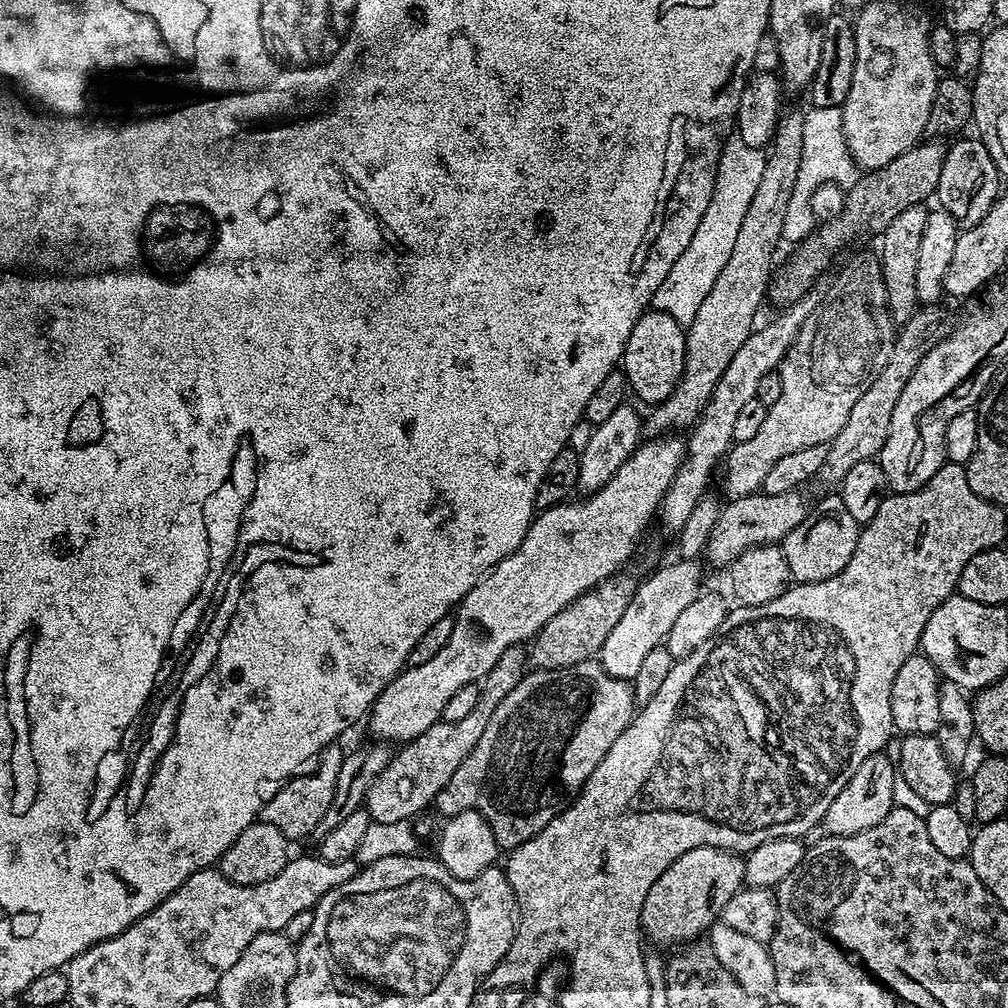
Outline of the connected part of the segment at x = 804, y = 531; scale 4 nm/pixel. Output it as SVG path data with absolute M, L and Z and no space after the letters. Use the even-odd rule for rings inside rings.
M824 494L820 501L813 503L808 510L808 516L790 534L786 534L782 541L786 566L790 566L793 581L798 584L817 584L826 578L834 578L850 562L854 554L854 546L858 546L861 524L846 510L846 502L838 494Z

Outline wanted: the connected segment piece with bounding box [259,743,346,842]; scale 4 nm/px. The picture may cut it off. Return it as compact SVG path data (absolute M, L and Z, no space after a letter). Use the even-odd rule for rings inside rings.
M339 743L329 744L320 751L318 763L315 765L317 768L313 772L305 771L281 784L278 794L274 794L270 802L266 802L259 819L270 826L278 826L278 830L282 830L282 834L290 842L313 835L318 822L322 822L322 814L326 814L326 810L330 810L330 802L334 802L334 786L338 782L338 770L342 770L342 762L346 755L345 749L342 750L340 747Z

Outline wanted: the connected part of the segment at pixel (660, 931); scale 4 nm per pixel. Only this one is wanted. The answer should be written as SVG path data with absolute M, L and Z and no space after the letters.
M695 848L686 854L682 854L682 858L678 858L673 862L666 871L658 878L658 882L654 882L654 886L650 886L650 894L646 894L646 902L642 902L642 910L640 911L640 927L643 935L648 936L656 944L680 944L676 946L684 946L689 942L695 941L697 938L703 937L708 929L720 919L720 911L722 906L726 906L726 902L730 902L730 898L734 898L734 894L739 892L744 884L744 856L735 852L727 852L725 848Z

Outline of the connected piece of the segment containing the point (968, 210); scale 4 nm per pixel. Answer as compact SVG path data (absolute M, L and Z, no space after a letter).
M979 138L972 140L957 139L957 144L947 145L948 153L942 162L942 174L938 174L938 186L934 193L940 199L939 207L956 219L961 229L974 226L986 218L986 214L1001 195L1002 177L994 158L990 158L990 150Z

